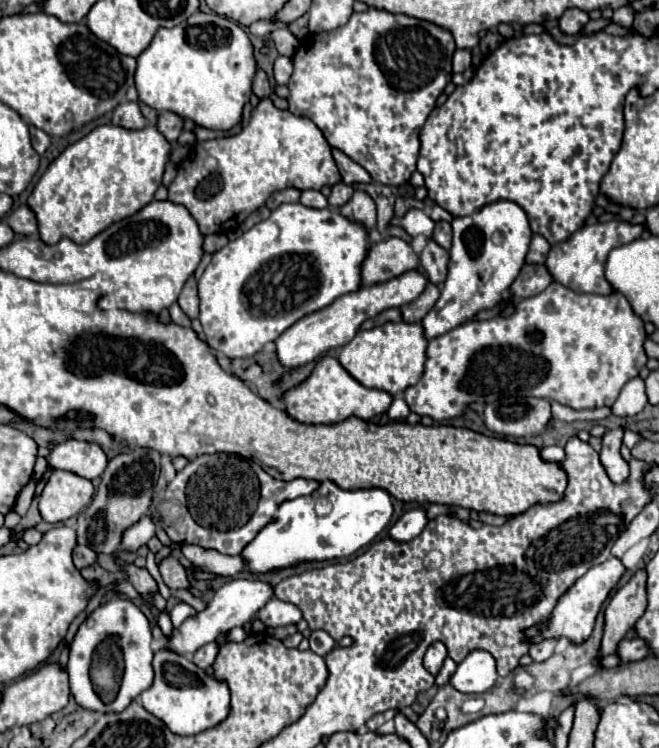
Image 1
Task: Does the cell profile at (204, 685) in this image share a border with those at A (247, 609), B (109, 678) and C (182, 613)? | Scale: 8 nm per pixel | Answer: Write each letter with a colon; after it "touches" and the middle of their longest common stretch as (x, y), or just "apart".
A: touches (177, 652)
B: touches (152, 678)
C: apart

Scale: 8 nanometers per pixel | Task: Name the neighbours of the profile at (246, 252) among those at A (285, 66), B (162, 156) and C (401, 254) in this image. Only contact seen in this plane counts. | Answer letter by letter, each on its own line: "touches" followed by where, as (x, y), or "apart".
A: apart
B: apart
C: touches (363, 261)

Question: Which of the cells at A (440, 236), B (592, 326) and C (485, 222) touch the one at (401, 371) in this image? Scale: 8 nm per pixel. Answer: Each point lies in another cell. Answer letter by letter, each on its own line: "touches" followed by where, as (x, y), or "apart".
A: apart
B: touches (424, 368)
C: touches (424, 331)

